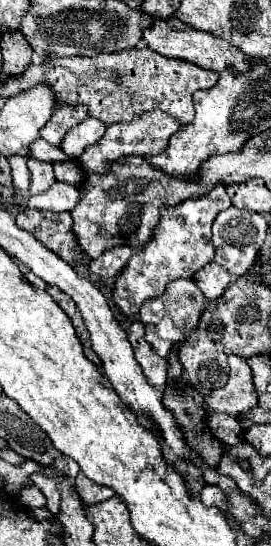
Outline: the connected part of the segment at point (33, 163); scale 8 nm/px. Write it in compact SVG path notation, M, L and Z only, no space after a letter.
M28 157L28 167L32 171L32 185L30 193L44 193L44 189L50 189L54 183L54 173L52 173L52 163L38 161L34 157Z

